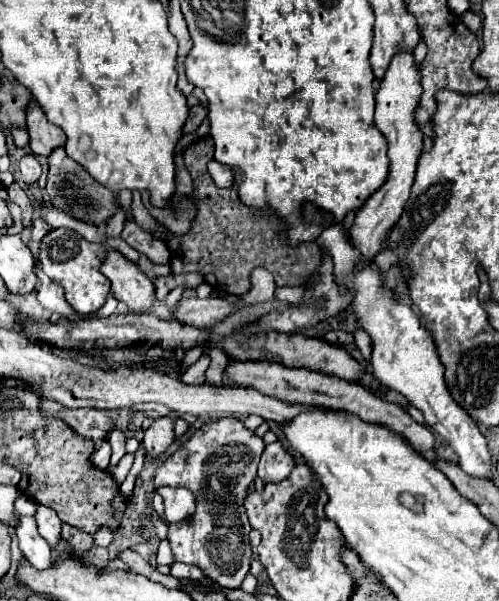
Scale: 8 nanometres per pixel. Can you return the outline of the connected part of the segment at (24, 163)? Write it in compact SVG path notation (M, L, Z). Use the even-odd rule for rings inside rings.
M26 154L26 156L20 160L20 174L22 174L22 180L24 180L26 184L36 182L36 180L40 178L40 172L42 172L42 168L40 168L40 162L36 160L34 154Z

